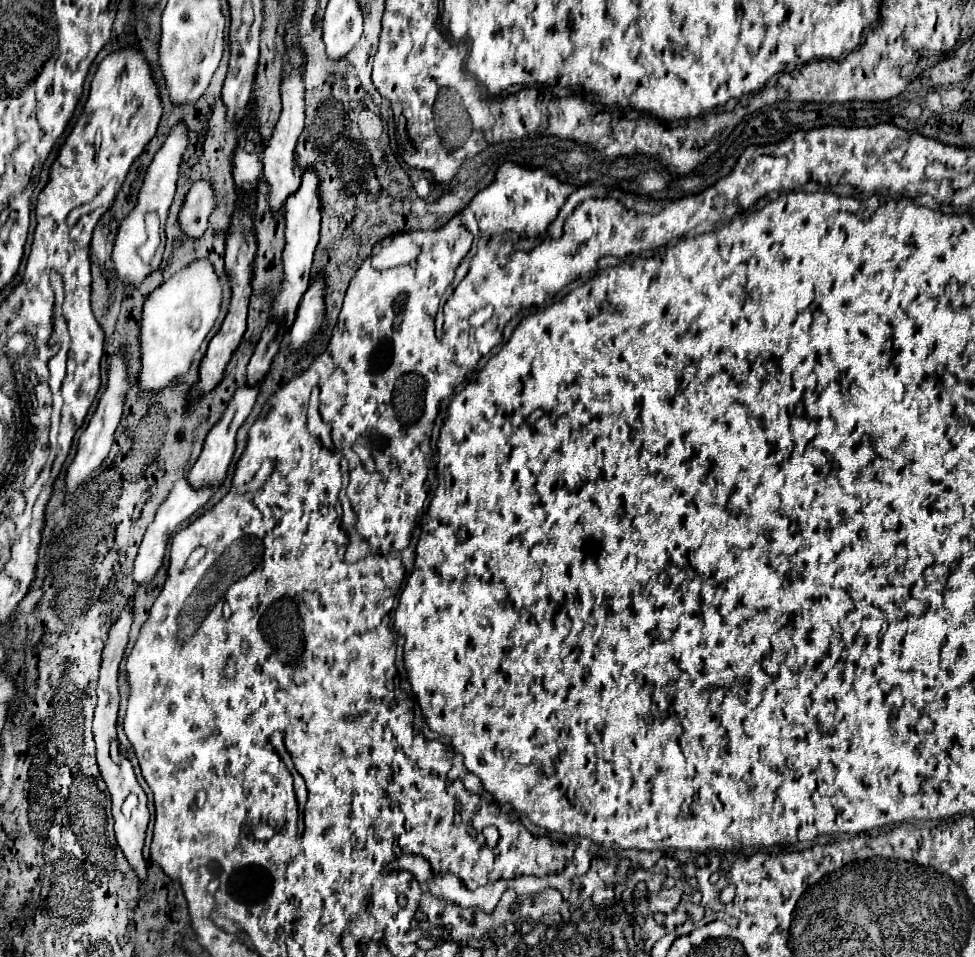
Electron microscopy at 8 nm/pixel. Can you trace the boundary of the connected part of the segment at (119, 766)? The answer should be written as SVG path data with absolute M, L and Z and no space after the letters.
M130 600L124 610L120 612L118 620L112 624L112 628L108 630L108 640L106 646L102 650L102 666L100 666L100 680L98 680L98 704L94 710L94 742L98 748L98 766L100 766L100 774L110 790L112 796L112 814L114 814L114 830L116 830L116 840L118 846L122 848L122 852L126 854L130 866L134 868L134 872L144 880L146 878L146 862L142 858L142 848L144 848L144 836L146 836L146 826L150 820L148 814L148 798L146 792L142 790L142 786L136 780L132 762L120 754L120 744L118 744L118 736L116 736L116 718L118 718L118 706L120 706L120 690L118 690L118 670L120 670L120 662L128 644L128 632L132 626L132 608L134 602Z

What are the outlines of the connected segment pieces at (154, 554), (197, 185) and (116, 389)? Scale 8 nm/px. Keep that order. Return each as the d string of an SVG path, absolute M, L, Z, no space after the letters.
M180 478L180 480L172 486L172 492L170 492L168 498L164 500L164 504L160 504L160 508L158 508L158 512L156 512L152 524L148 526L148 530L146 530L146 534L144 534L144 540L142 540L142 544L140 544L140 552L138 552L136 560L134 560L134 582L136 582L138 586L152 582L154 574L156 574L158 568L162 566L162 558L164 558L164 552L166 552L166 544L168 544L170 534L172 534L184 520L188 520L190 516L194 516L194 514L210 500L212 494L214 494L214 488L212 488L212 486L192 488L190 482L188 482L188 478Z
M204 180L194 182L178 214L182 232L190 238L200 238L206 232L208 218L212 214L214 204L216 204L216 198L210 182L204 182Z
M116 354L112 358L112 364L110 364L110 372L108 372L108 386L100 398L100 404L98 404L98 410L96 414L92 416L88 428L82 432L80 440L78 440L78 452L72 460L72 464L68 466L66 470L66 478L64 478L64 494L70 494L74 492L94 470L100 468L100 464L104 462L104 458L108 456L110 452L110 446L114 442L114 430L120 422L120 416L122 416L122 406L124 406L124 396L126 396L126 390L128 390L128 380L126 380L126 374L128 374L128 366L124 362L124 356Z

